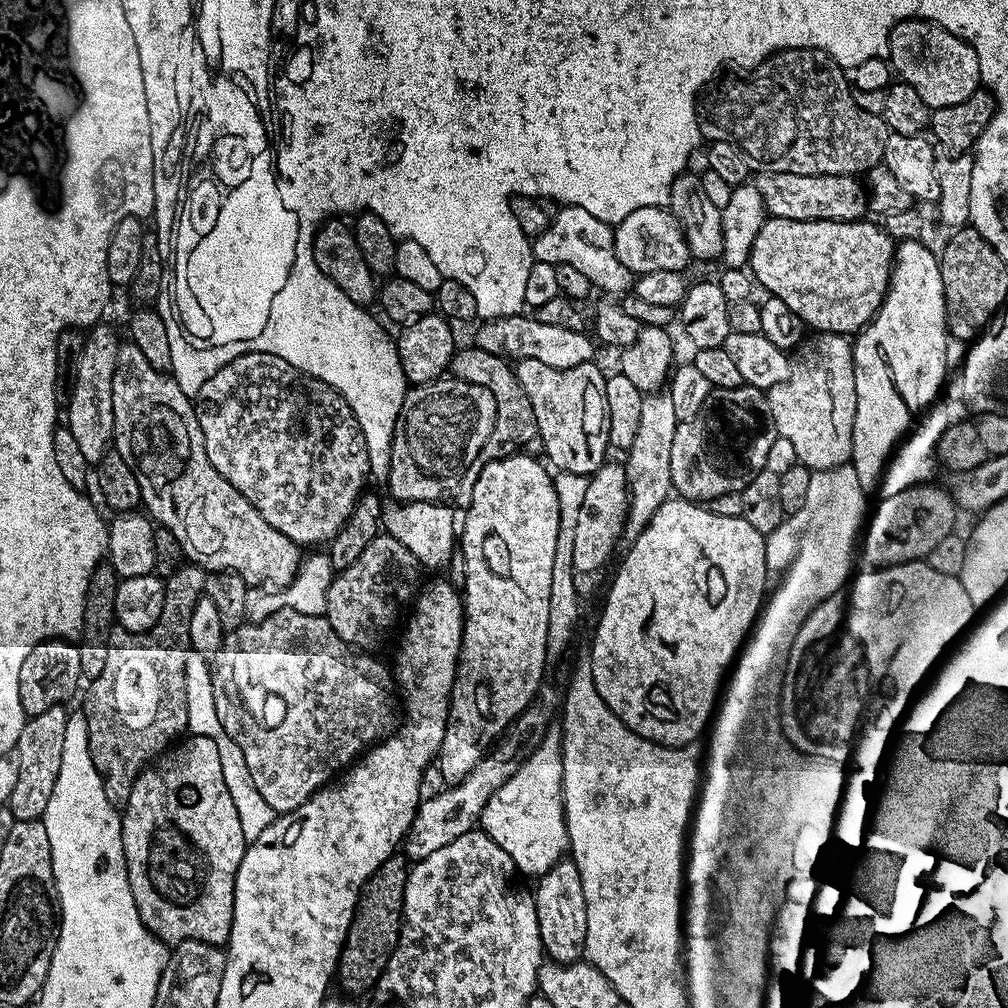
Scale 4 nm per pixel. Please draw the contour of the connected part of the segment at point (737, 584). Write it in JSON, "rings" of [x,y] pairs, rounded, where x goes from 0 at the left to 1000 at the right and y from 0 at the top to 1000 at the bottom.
{"rings":[[[664,494],[659,497],[657,502],[653,502],[651,509],[645,514],[643,521],[637,526],[637,530],[633,530],[631,536],[626,537],[623,549],[619,552],[619,557],[615,560],[615,564],[611,567],[611,572],[607,575],[607,580],[603,583],[603,592],[599,595],[599,604],[595,607],[595,612],[591,615],[591,628],[587,631],[587,652],[585,658],[587,661],[587,673],[589,681],[597,696],[606,704],[609,709],[620,718],[626,726],[633,728],[642,734],[648,734],[650,738],[658,738],[660,742],[673,742],[682,740],[695,733],[696,727],[703,721],[704,715],[708,710],[708,703],[711,701],[712,695],[716,689],[716,680],[719,678],[720,672],[723,670],[724,664],[727,662],[728,656],[734,649],[734,644],[738,642],[740,632],[743,630],[744,624],[749,620],[755,602],[760,594],[760,580],[763,578],[764,569],[758,562],[758,537],[759,529],[750,528],[748,522],[744,522],[740,518],[740,514],[729,512],[728,514],[716,514],[714,510],[708,510],[701,502],[695,502],[693,499],[680,496],[678,494]]]}

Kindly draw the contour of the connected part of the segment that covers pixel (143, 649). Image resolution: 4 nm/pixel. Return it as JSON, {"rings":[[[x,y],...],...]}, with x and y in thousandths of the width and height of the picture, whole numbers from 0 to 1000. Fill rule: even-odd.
{"rings":[[[189,558],[180,559],[178,563],[174,563],[163,575],[163,600],[159,610],[161,624],[163,623],[164,629],[168,632],[163,631],[158,635],[155,629],[143,629],[138,632],[139,639],[108,642],[101,669],[97,669],[97,673],[93,673],[86,680],[87,691],[83,694],[81,709],[85,712],[89,752],[101,772],[101,784],[105,784],[105,792],[109,792],[113,799],[122,800],[126,796],[135,771],[180,729],[179,725],[182,727],[187,721],[187,701],[183,695],[183,651],[177,644],[170,643],[170,639],[171,635],[177,634],[178,631],[179,634],[186,632],[188,625],[188,609],[192,607],[196,593],[202,590],[205,572],[206,567],[203,564]]]}

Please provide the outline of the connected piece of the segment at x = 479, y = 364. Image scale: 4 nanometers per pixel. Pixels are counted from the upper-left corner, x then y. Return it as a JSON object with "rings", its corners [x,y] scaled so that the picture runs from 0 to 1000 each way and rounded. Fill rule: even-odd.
{"rings":[[[471,343],[457,344],[448,355],[446,369],[451,376],[482,383],[482,387],[490,391],[492,404],[490,423],[486,427],[486,435],[482,435],[476,449],[472,451],[473,461],[479,462],[488,456],[497,456],[500,452],[515,449],[520,446],[516,444],[522,443],[527,437],[531,438],[535,434],[536,428],[534,419],[530,415],[530,403],[526,403],[526,395],[522,395],[522,387],[518,387],[509,362],[501,354],[491,353]]]}

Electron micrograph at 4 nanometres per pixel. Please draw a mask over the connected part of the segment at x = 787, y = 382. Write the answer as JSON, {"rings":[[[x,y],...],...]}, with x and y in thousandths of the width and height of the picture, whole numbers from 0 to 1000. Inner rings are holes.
{"rings":[[[832,329],[799,332],[785,350],[782,374],[767,385],[761,386],[762,412],[769,432],[782,436],[788,442],[791,457],[799,460],[804,466],[829,464],[845,455],[845,424],[849,410],[845,342],[846,338]]]}

